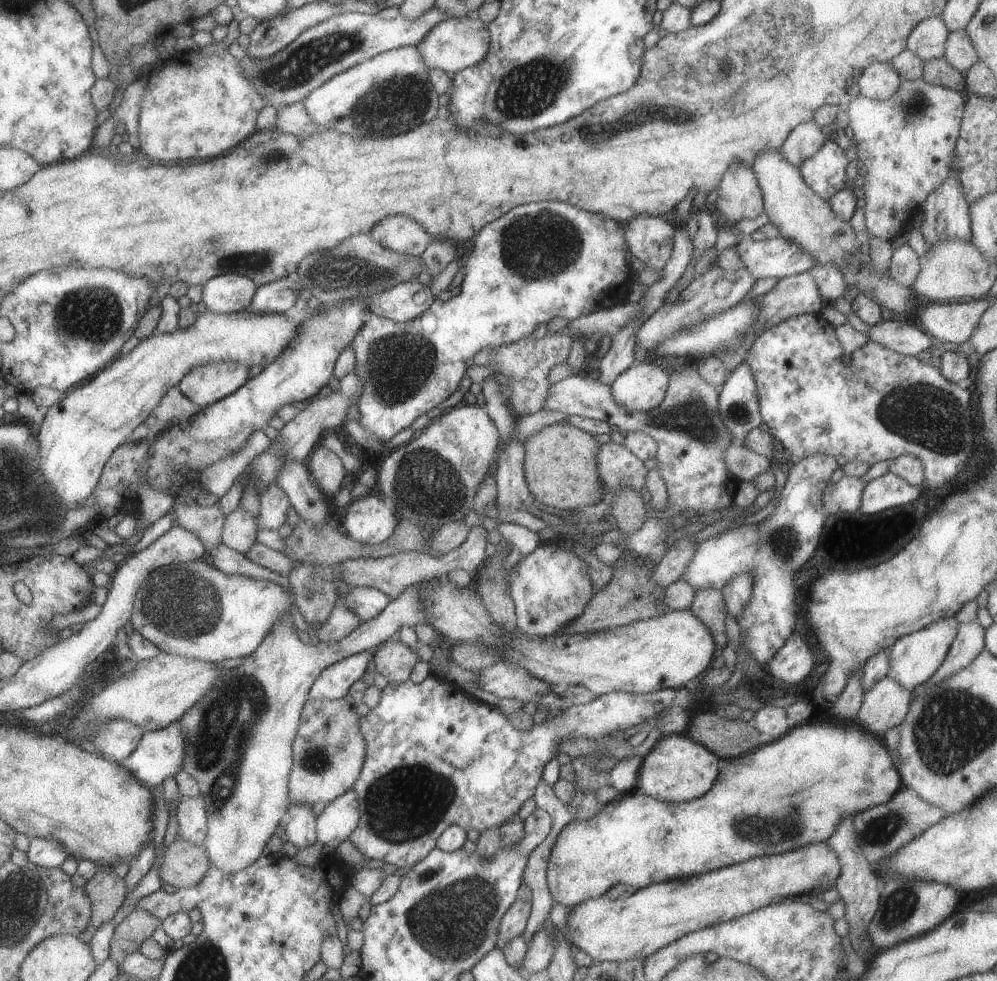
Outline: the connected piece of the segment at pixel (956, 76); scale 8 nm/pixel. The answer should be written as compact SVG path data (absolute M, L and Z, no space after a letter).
M944 57L924 61L923 79L930 84L962 93L967 84L965 75L956 70Z

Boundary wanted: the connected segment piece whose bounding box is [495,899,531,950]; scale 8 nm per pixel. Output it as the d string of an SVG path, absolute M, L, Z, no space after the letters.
M516 899L502 917L495 948L503 950L510 940L522 935L530 915L531 903Z

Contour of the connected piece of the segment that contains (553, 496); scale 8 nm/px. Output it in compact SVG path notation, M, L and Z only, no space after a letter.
M558 421L541 428L541 431L530 435L523 443L528 488L540 504L546 504L548 508L575 511L604 498L596 460L600 444L589 432L584 432L568 422Z

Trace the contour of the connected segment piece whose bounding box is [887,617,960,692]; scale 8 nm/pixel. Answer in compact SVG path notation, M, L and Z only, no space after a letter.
M948 617L933 622L915 633L900 637L890 647L890 670L887 675L914 692L916 687L922 686L940 668L958 634L959 626L960 622L956 617Z

